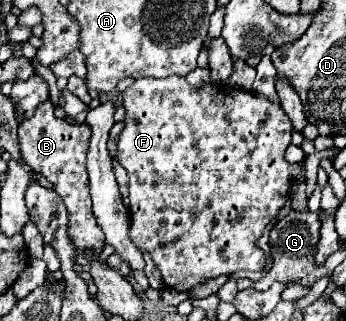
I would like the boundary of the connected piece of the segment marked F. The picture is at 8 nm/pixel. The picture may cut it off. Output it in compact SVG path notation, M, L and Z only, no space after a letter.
M164 77L164 79L138 79L124 91L124 107L126 107L126 127L120 133L118 139L118 153L116 161L128 171L130 177L130 235L140 247L140 251L148 251L156 263L156 267L162 273L164 285L176 291L190 291L192 287L216 279L224 273L236 273L236 271L262 271L266 265L266 255L258 247L258 239L262 237L266 225L276 219L278 211L284 207L284 203L290 197L290 185L296 179L304 179L302 165L290 165L284 159L284 151L288 149L292 141L292 123L288 121L286 113L280 109L278 103L268 101L262 95L254 95L250 91L232 89L230 85L204 85L200 89L194 89L188 85L184 77Z

